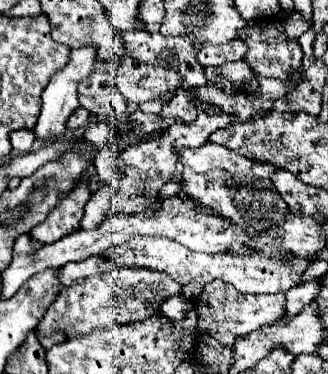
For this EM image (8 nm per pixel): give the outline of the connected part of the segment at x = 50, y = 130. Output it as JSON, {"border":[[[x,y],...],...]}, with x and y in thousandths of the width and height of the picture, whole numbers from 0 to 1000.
{"border":[[[287,126],[220,131],[207,174],[195,184],[183,184],[177,195],[165,195],[165,206],[152,211],[152,222],[128,243],[128,297],[122,297],[116,329],[104,340],[104,361],[110,361],[116,377],[146,388],[146,382],[171,377],[183,361],[195,361],[207,313],[244,286],[244,275],[238,275],[238,222],[256,217],[280,195],[287,163],[293,163],[293,131]]]}

